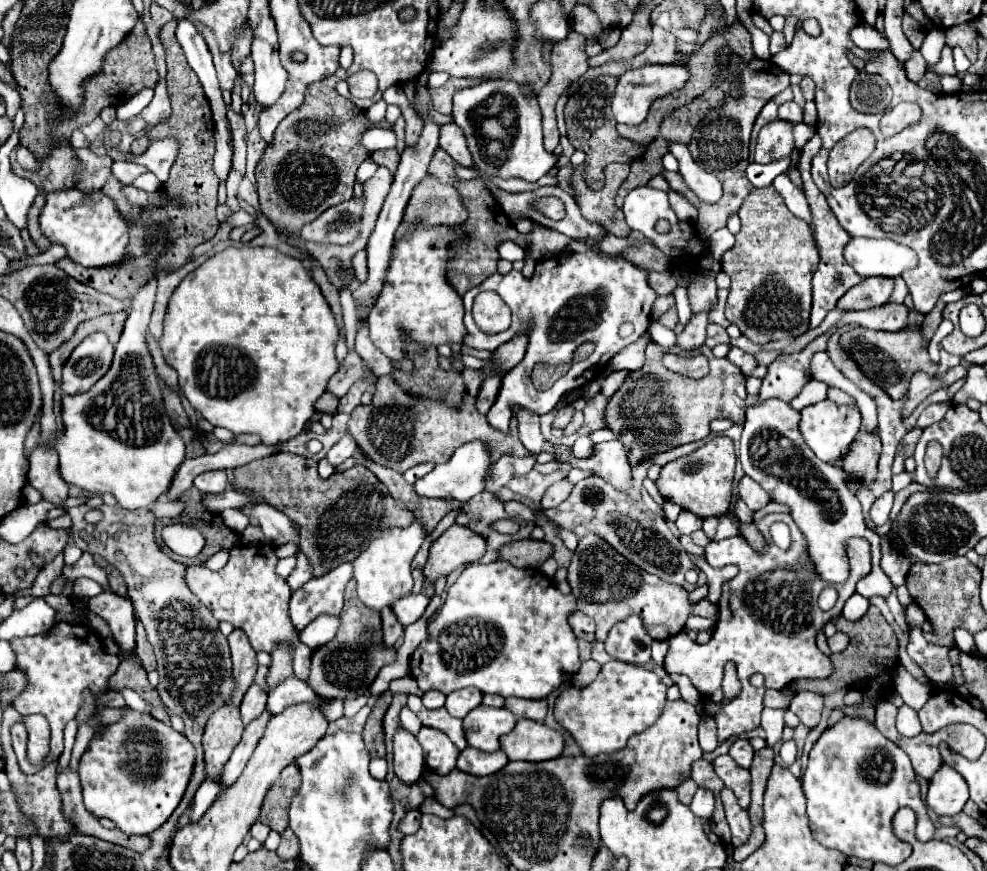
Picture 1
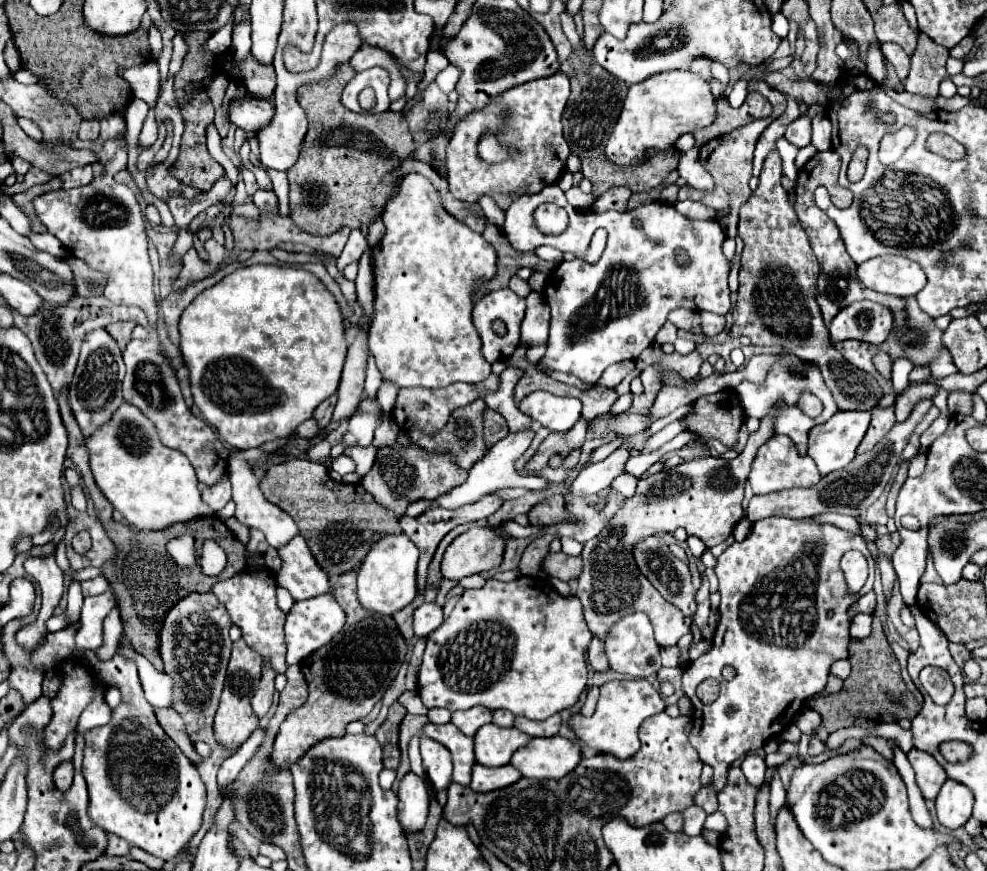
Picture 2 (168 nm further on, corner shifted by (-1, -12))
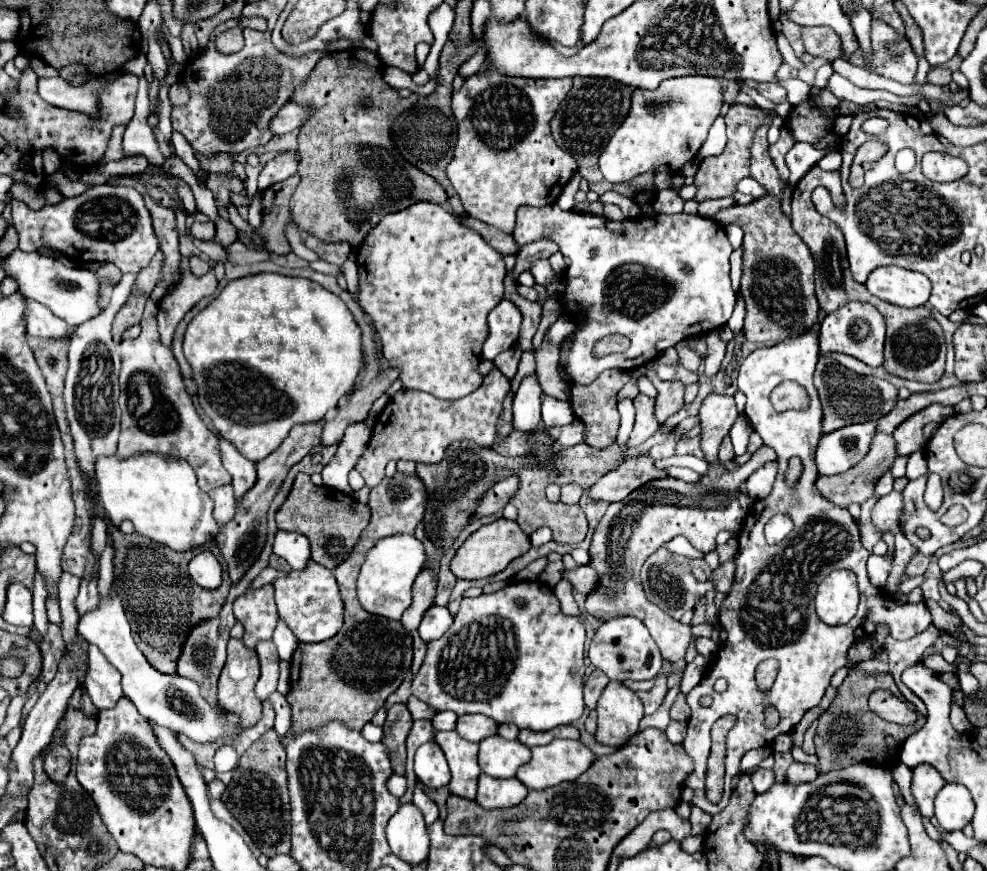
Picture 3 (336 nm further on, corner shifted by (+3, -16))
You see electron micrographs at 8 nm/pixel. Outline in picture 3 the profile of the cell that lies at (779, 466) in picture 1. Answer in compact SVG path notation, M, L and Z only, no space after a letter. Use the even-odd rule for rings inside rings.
M769 462L769 464L763 464L759 470L755 470L747 482L745 482L745 488L747 488L747 494L753 498L753 500L763 500L771 488L773 488L773 482L775 482L775 476L777 476L777 462Z

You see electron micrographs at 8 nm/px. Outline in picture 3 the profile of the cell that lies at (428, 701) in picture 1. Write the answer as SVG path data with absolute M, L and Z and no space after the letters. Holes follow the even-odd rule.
M437 712L437 716L433 718L435 730L455 730L455 724L457 724L455 712Z

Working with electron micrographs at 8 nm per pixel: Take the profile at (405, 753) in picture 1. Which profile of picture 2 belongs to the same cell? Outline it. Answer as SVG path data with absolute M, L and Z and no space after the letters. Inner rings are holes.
M407 772L399 784L399 820L403 830L421 830L427 820L429 794L427 784L415 772Z

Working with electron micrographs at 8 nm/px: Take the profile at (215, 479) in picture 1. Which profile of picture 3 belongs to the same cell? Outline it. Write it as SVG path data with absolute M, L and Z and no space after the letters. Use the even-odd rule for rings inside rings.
M221 486L209 492L209 496L215 502L215 520L219 524L225 524L233 518L235 512L235 496L233 496L233 488L231 486Z

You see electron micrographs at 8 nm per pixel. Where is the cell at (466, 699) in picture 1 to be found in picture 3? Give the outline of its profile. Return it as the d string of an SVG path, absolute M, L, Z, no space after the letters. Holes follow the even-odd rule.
M467 714L467 716L459 716L457 720L457 734L463 736L469 742L481 742L487 736L497 734L497 726L491 718L483 716L483 714Z

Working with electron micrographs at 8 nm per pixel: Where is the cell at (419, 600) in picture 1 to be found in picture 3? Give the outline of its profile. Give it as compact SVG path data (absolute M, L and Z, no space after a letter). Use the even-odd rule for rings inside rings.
M433 604L433 606L425 612L425 616L423 616L423 620L421 620L419 636L421 636L425 642L437 640L437 638L441 638L441 636L447 632L447 628L451 628L451 624L453 624L451 612L449 612L447 608L443 608L443 606Z

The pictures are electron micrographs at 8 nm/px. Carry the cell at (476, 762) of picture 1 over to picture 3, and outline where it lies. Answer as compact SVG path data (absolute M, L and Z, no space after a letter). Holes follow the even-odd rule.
M487 774L479 776L479 792L477 792L477 802L487 808L511 808L521 804L529 790L525 784L521 784L517 778L501 780L501 778L491 778Z

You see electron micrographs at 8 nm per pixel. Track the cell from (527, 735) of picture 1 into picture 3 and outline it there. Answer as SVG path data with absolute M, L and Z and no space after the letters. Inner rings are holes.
M553 740L553 744L533 748L531 762L519 768L517 778L529 790L543 790L577 780L593 762L595 754L579 740Z

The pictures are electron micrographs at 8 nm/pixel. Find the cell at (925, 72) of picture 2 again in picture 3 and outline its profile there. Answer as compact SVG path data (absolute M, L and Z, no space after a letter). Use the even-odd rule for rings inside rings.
M931 68L927 78L929 78L929 84L947 86L951 82L951 70L947 70L947 68Z

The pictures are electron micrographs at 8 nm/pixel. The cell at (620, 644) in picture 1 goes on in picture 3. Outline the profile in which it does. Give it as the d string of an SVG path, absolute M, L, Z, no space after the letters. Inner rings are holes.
M631 616L613 618L599 626L589 646L589 660L611 680L653 680L663 664L661 652L649 636L649 630L641 624L641 620Z

